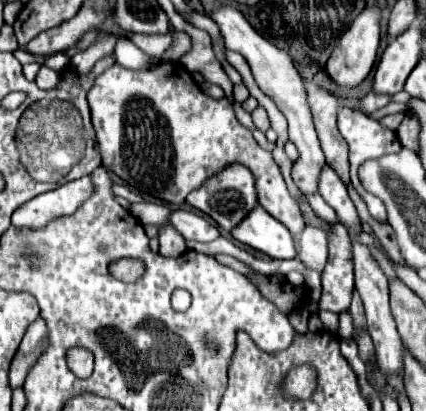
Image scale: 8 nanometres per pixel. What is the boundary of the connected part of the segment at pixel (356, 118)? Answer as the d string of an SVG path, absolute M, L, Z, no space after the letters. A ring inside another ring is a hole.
M339 108L339 122L337 122L337 124L339 124L341 136L343 136L343 138L347 140L347 144L349 144L349 162L351 162L351 184L353 184L353 188L355 188L357 194L365 200L365 204L367 204L369 212L373 214L373 218L377 218L377 220L387 220L387 212L385 212L383 202L381 202L379 198L375 198L373 194L369 194L369 192L361 186L361 182L359 182L359 178L357 178L357 168L359 168L365 160L379 158L379 156L383 156L383 154L399 152L399 150L401 150L401 144L399 144L399 140L395 140L395 132L391 132L389 128L381 126L377 120L371 120L369 116L361 114L361 112L351 112L349 108Z

